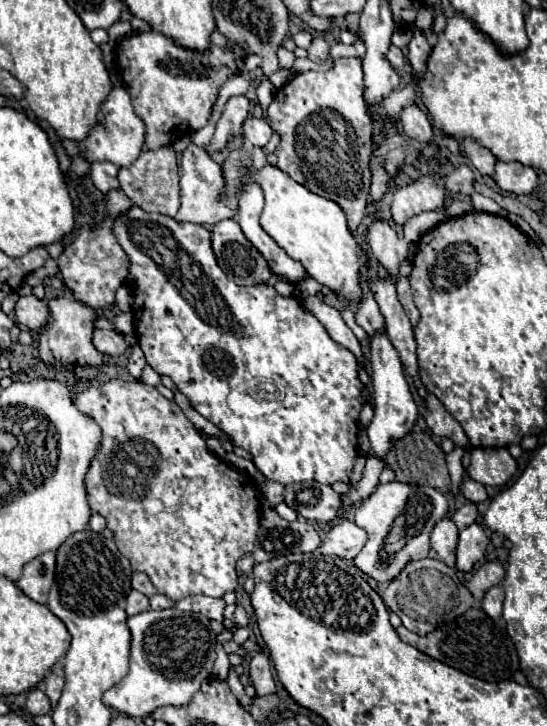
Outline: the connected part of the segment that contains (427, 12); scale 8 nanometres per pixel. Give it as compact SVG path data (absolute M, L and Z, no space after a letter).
M423 7L417 15L417 21L415 25L421 29L421 31L429 31L431 29L431 23L433 23L433 11L429 7Z

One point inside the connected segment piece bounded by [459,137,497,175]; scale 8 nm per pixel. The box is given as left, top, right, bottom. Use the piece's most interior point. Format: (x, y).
(480, 157)

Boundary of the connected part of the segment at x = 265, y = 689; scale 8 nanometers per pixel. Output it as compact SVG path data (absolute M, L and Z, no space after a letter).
M257 653L257 655L251 659L251 663L249 663L249 677L251 677L251 685L255 687L257 697L275 693L275 683L273 683L273 675L271 675L271 665L269 665L269 659L267 659L263 653Z

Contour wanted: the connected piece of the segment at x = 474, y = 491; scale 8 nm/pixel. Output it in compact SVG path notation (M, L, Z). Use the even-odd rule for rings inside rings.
M469 477L463 481L463 495L465 495L465 499L469 499L473 503L483 503L487 499L485 487L481 483L469 479Z

